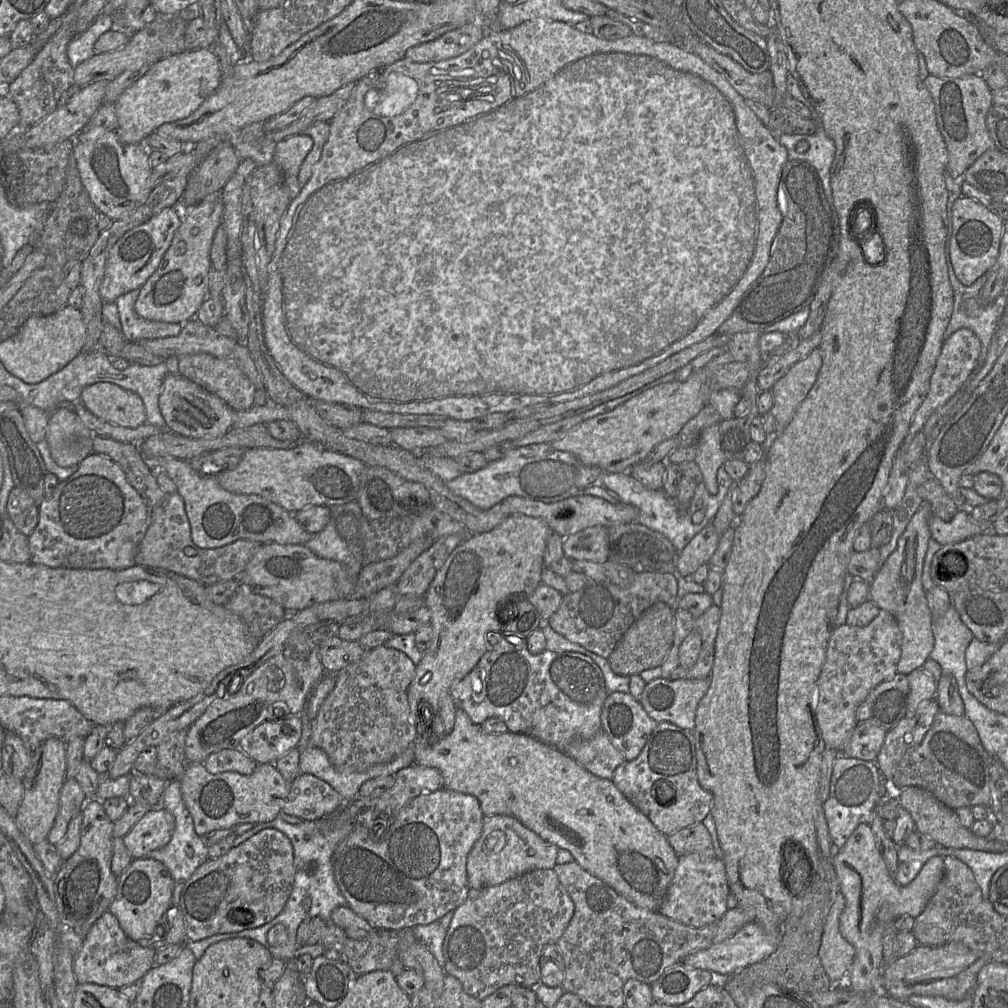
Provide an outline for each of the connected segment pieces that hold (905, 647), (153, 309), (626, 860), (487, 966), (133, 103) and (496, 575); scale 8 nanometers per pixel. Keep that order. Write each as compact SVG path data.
M923 502L899 537L896 549L870 581L869 600L879 609L892 614L902 632L901 656L897 672L904 675L921 668L930 658L934 648L933 617L922 584L924 558L931 539L929 519L932 515L930 505Z
M220 192L192 208L182 209L182 224L175 232L160 266L139 289L134 308L142 318L184 324L196 318L198 309L209 297L210 249L214 234L222 225L224 216Z
M460 708L456 709L455 724L453 731L450 734L445 735L444 738L435 745L414 743L413 750L415 756L414 763L437 769L442 775L444 788L476 797L479 801L483 816L507 815L516 818L526 828L537 834L542 840L569 851L574 857L575 862L587 872L602 880L619 895L638 907L658 912L673 879L679 856L668 843L667 836L663 835L645 815L633 806L633 804L616 788L612 780L599 778L591 774L562 751L531 736L512 733L510 731L503 734L486 733L481 726L474 724L466 712Z
M542 869L533 870L521 874L515 878L512 878L500 885L487 886L480 889L470 888L468 895L463 904L454 910L454 914L447 928L447 933L443 942L442 951L445 958L445 965L443 970L445 974L450 975L458 979L465 992L482 1001L499 988L509 985L516 984L525 988L533 989L540 983L540 956L543 947L549 943L557 943L558 939L564 932L568 923L570 922L574 913L574 904L567 893L566 889L560 883L557 875L553 869Z
M212 48L185 50L179 54L163 57L132 85L126 88L115 103L118 128L115 131L119 140L125 144L143 143L145 138L156 132L165 123L189 117L220 86L223 71L220 61Z
M514 513L488 532L468 535L437 571L425 594L425 606L431 611L430 624L433 636L422 659L416 665L415 677L408 688L408 702L415 725L419 704L428 703L438 712L441 697L449 693L451 686L463 679L486 652L487 633L503 632L500 610L507 610L513 606L516 609L517 603L528 599L542 583L541 576L545 568L544 552L551 532L545 521Z

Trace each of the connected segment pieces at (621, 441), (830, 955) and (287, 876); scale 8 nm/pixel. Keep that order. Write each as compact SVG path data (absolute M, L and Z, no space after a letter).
M726 348L726 351L712 359L703 369L691 375L687 380L673 380L650 388L609 412L582 421L564 436L553 441L551 445L556 450L574 454L585 465L598 466L613 473L628 472L634 465L644 461L660 442L677 436L683 426L700 412L708 399L708 376L717 367L731 361L733 359Z
M838 892L826 918L819 949L822 965L831 980L832 986L843 983L855 957L854 946L843 937L840 931L840 916L845 905L845 897L842 892Z
M265 828L217 859L199 866L182 890L179 907L185 922L186 941L200 941L215 934L234 933L265 925L285 907L295 878L294 850L290 839L275 828Z

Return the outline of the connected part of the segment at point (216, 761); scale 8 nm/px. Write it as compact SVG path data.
M239 748L224 749L212 753L203 764L207 771L212 774L234 771L243 775L251 775L259 766L254 759Z

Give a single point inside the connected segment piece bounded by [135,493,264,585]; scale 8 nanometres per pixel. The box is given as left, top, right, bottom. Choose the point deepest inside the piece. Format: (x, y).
(167, 544)

